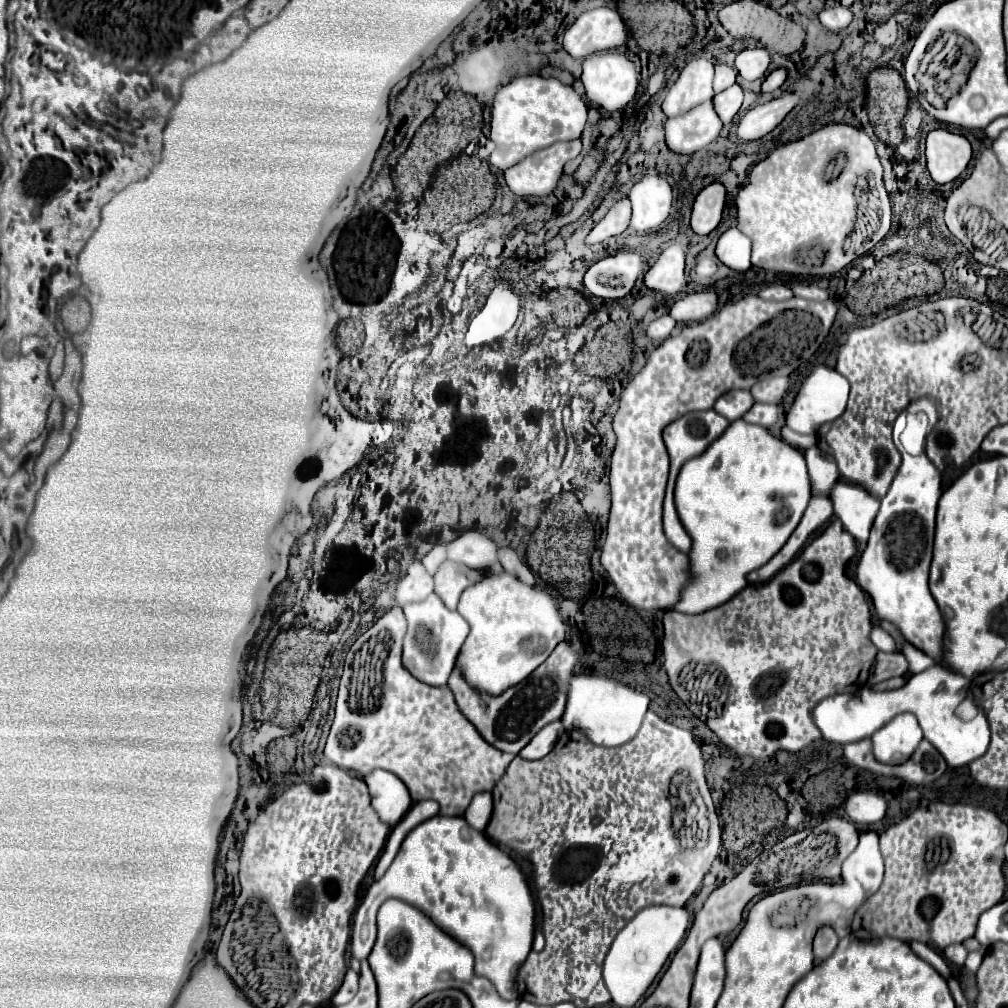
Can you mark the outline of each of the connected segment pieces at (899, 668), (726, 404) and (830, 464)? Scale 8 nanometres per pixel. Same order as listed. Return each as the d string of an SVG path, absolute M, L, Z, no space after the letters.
M878 652L868 682L870 684L878 684L878 682L894 678L894 676L904 676L906 670L908 670L908 662L906 662L904 654L898 654L898 652L892 652L892 654Z
M730 390L716 400L714 410L718 414L726 416L726 420L734 422L734 420L742 418L750 410L750 406L754 406L754 398L748 390Z
M818 446L806 448L804 450L806 466L808 466L808 478L810 478L810 488L812 496L828 496L830 488L840 482L840 472L836 466L836 460L822 452Z

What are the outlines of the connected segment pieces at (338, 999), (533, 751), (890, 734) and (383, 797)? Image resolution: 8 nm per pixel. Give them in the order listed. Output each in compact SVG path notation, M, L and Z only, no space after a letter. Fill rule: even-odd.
M348 966L346 974L344 974L344 980L340 984L340 988L334 992L332 996L332 1004L344 1004L344 1002L350 1002L350 998L358 992L358 974Z
M560 722L546 724L546 726L530 740L530 744L526 744L526 748L522 748L520 756L526 758L526 760L544 758L544 756L554 748L554 742L558 740L560 732L562 732L562 724L560 724Z
M898 714L872 734L874 756L884 764L902 764L922 740L922 728L914 714Z
M388 770L370 772L364 782L372 798L372 808L378 812L382 822L396 826L412 804L406 784Z

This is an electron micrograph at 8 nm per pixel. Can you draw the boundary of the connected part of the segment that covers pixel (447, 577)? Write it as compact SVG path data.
M444 562L440 570L434 574L436 582L436 594L442 598L442 602L450 608L456 610L456 604L462 596L462 592L482 580L486 576L484 570L474 570L468 568L466 564L454 564L454 562Z

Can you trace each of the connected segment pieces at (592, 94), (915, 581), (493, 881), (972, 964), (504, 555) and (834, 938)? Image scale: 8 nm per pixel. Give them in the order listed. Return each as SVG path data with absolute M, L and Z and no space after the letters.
M616 50L598 52L598 54L588 56L584 60L582 68L584 68L582 82L586 88L586 98L592 104L596 104L598 108L604 108L608 112L616 112L634 100L636 90L638 90L638 70L634 68L634 64L624 54L620 54Z
M920 398L912 402L910 408L902 410L896 418L892 437L902 456L902 466L888 494L882 498L868 546L858 562L856 580L860 588L872 598L876 614L896 624L910 644L926 652L938 664L942 662L946 624L936 600L928 590L928 570L932 560L936 508L942 496L942 474L926 454L910 456L900 444L898 436L906 426L908 412L926 412L932 426L938 422L938 404L930 398Z
M434 816L422 824L418 824L402 842L394 862L378 880L370 886L362 902L354 914L352 922L352 938L350 938L350 952L358 960L368 958L377 937L376 915L378 906L386 898L400 898L414 908L422 910L442 932L450 934L456 942L466 946L476 958L476 972L490 978L496 986L498 994L504 1000L518 998L514 978L518 968L524 964L526 956L532 950L534 940L534 920L536 920L536 904L522 874L520 866L498 846L494 846L482 832L470 828L462 816Z
M983 949L980 951L969 953L965 961L965 967L972 973L976 973L978 968L980 967L980 964L986 952L987 952L987 949Z
M500 548L498 550L498 558L500 558L500 564L504 566L506 572L514 574L518 580L522 580L524 584L530 584L534 586L536 584L536 576L534 572L528 568L528 564L524 560L520 560L520 556L516 554L514 548Z
M822 926L814 938L814 956L816 960L826 960L838 946L838 934L830 926Z

